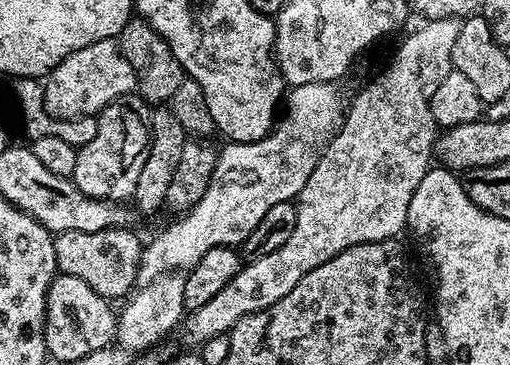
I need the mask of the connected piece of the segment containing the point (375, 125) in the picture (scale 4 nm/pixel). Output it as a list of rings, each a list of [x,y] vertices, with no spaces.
[[[462,19],[425,20],[421,25],[423,27],[416,28],[415,31],[399,45],[398,52],[395,53],[394,60],[390,63],[390,68],[388,68],[375,83],[368,84],[367,87],[355,97],[354,104],[352,104],[351,107],[349,104],[337,135],[331,139],[330,144],[328,144],[326,150],[323,151],[319,157],[316,169],[312,169],[312,177],[308,177],[308,185],[304,185],[304,189],[298,194],[296,200],[298,209],[296,213],[296,229],[292,229],[292,237],[288,237],[288,241],[284,241],[284,245],[280,245],[280,249],[276,249],[276,253],[268,253],[268,257],[249,260],[249,262],[238,270],[236,277],[232,277],[232,281],[228,281],[228,285],[224,285],[224,289],[220,289],[220,293],[216,293],[216,297],[212,297],[212,301],[207,301],[204,305],[200,305],[200,309],[189,312],[189,314],[183,318],[180,324],[180,332],[182,331],[183,341],[191,343],[191,345],[194,346],[191,348],[201,348],[202,344],[206,343],[212,337],[229,333],[244,317],[276,305],[276,301],[280,301],[280,297],[284,297],[288,293],[292,293],[292,289],[296,289],[296,281],[300,281],[300,277],[304,277],[304,273],[312,273],[312,269],[316,269],[316,265],[324,265],[324,261],[336,257],[344,249],[355,247],[361,243],[375,243],[381,239],[394,239],[398,237],[401,231],[404,231],[406,218],[408,217],[408,205],[412,201],[412,193],[416,193],[416,185],[420,185],[420,181],[424,181],[427,171],[429,171],[432,166],[436,124],[432,117],[430,102],[432,101],[432,93],[436,93],[436,88],[440,85],[440,81],[444,81],[444,77],[448,77],[448,73],[454,70],[452,49],[456,45],[456,37],[460,34]]]

